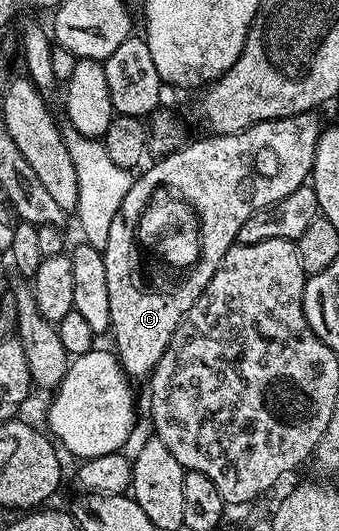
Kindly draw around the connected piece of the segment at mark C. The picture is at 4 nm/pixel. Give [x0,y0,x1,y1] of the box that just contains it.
[102,111,323,379]

